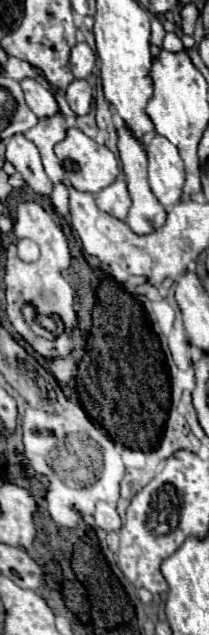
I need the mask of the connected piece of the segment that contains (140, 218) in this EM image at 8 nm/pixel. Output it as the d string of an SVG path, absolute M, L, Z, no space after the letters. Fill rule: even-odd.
M126 125L120 127L116 131L118 135L118 151L120 151L120 161L122 161L122 169L124 169L124 175L126 175L126 185L128 185L128 193L130 193L130 199L132 199L132 207L130 207L130 213L126 217L126 225L136 233L136 235L148 235L156 229L160 229L166 221L166 211L164 207L160 205L160 201L156 201L150 185L148 185L148 171L146 171L146 165L148 165L148 157L146 157L146 149L144 149L144 143L140 139L136 139L136 135L132 133L132 129L128 129Z

